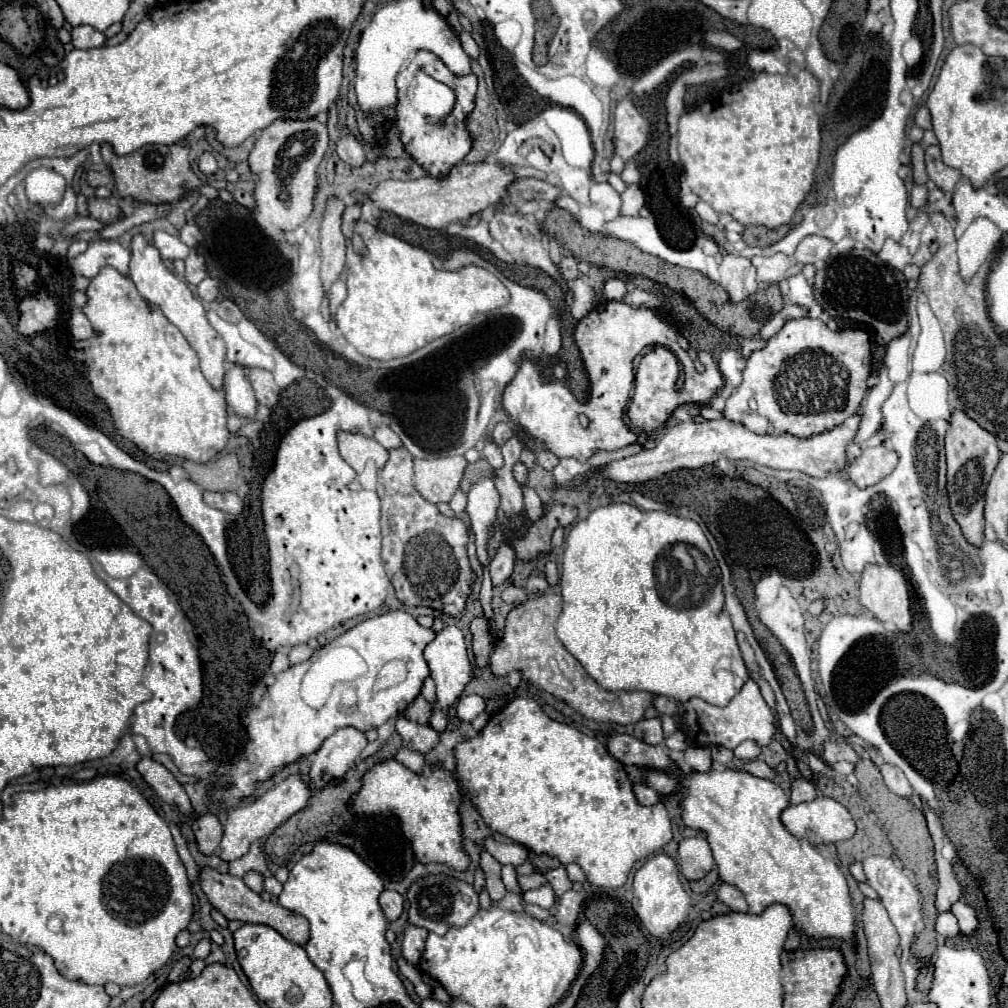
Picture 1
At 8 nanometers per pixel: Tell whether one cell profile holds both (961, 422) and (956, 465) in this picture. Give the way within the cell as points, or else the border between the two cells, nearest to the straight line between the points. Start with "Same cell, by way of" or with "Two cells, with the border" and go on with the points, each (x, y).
Same cell, by way of (969, 450)

